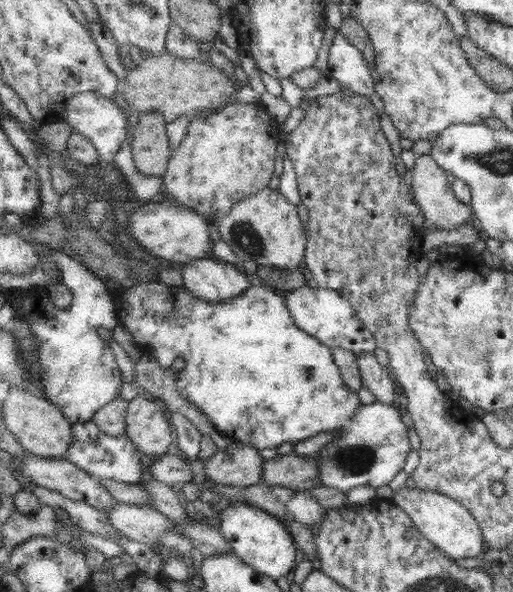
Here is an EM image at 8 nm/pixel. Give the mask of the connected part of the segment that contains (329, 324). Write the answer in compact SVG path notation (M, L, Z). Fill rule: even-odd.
M302 283L301 286L294 286L285 299L296 325L328 347L341 347L353 351L356 355L373 352L378 347L374 334L366 328L350 300L342 293L330 288L311 287Z

